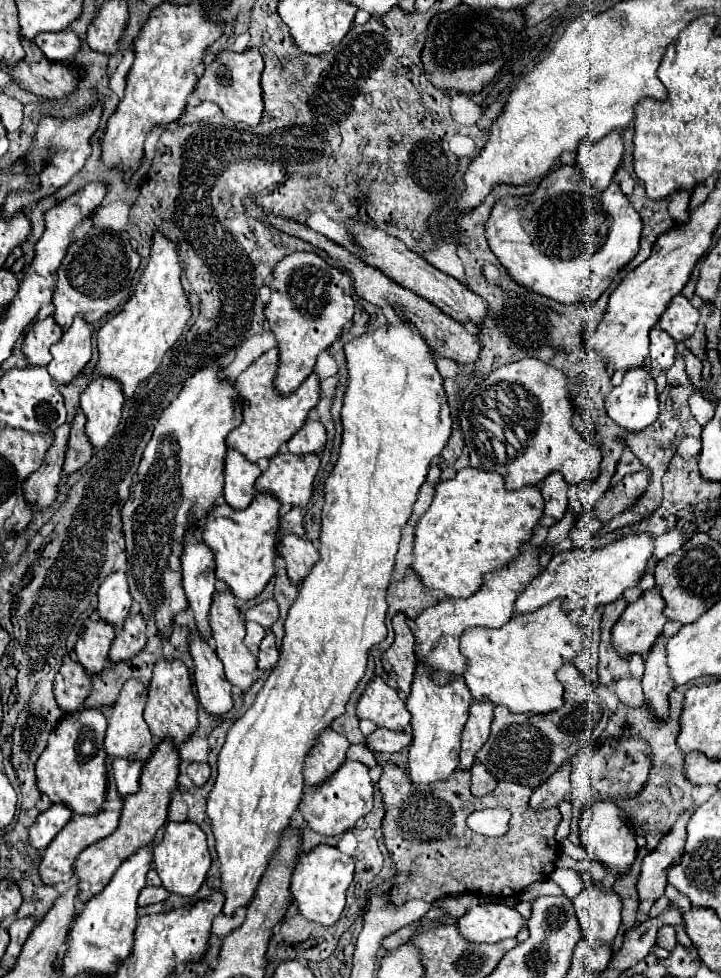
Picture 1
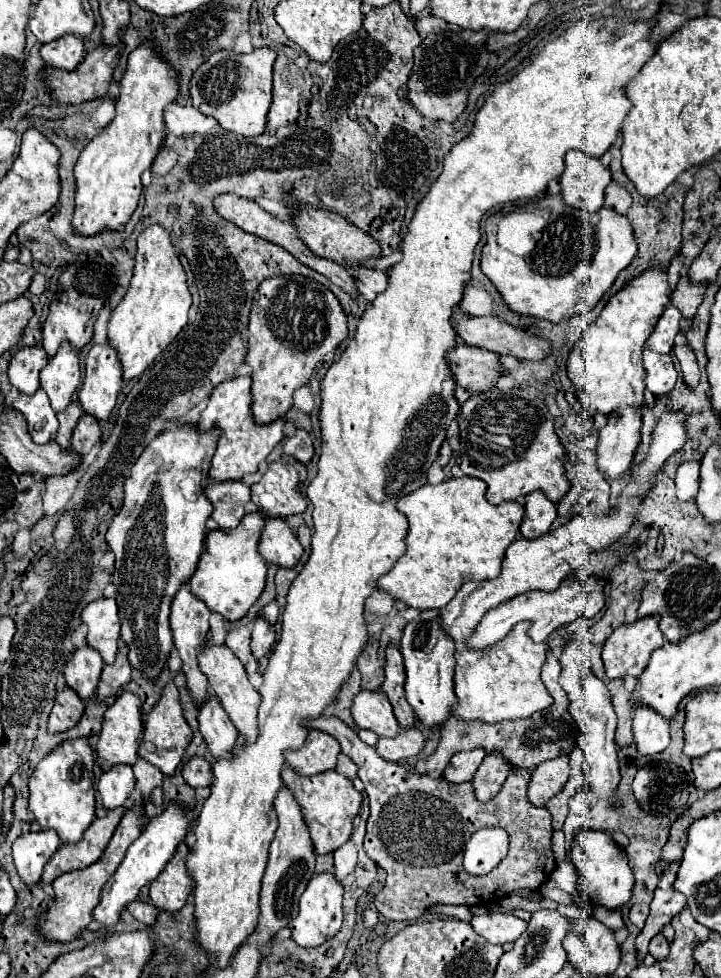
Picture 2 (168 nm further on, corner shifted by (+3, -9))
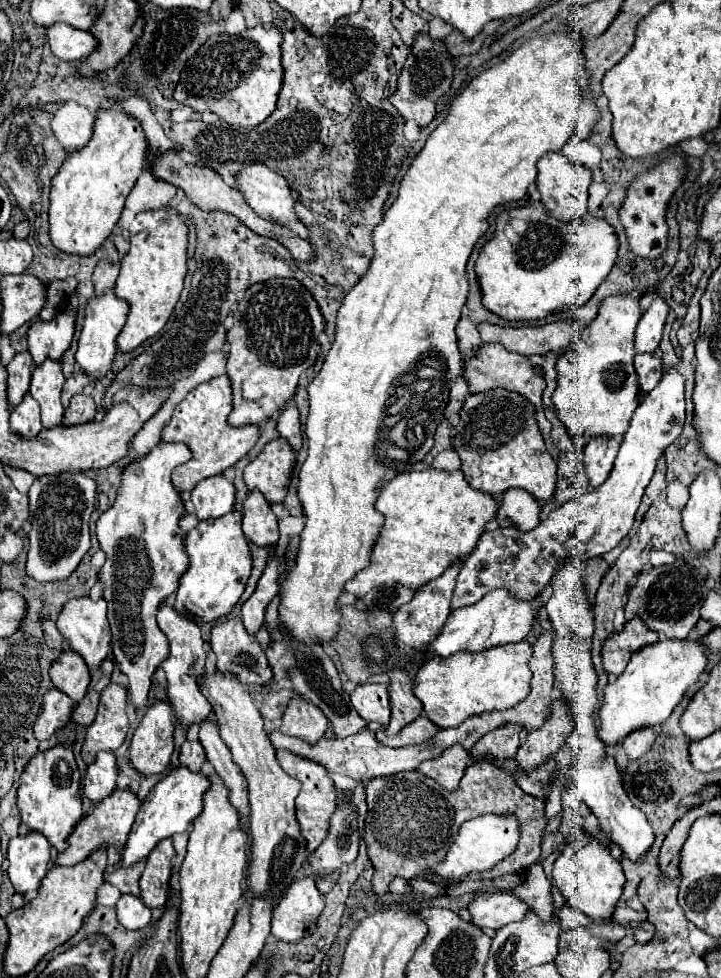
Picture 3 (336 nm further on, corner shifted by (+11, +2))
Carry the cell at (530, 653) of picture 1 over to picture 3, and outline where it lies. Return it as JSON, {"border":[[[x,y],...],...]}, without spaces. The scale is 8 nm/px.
{"border":[[[509,643],[485,649],[481,653],[457,653],[447,659],[433,657],[421,663],[415,675],[415,697],[423,703],[425,715],[441,729],[457,727],[465,719],[487,713],[501,711],[517,705],[529,695],[529,659],[533,651],[531,645]]]}

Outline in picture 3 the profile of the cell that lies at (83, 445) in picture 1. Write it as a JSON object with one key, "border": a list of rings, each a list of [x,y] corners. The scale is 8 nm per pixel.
{"border":[[[75,395],[65,411],[63,417],[63,425],[79,425],[79,423],[87,423],[95,419],[95,401],[89,395]]]}

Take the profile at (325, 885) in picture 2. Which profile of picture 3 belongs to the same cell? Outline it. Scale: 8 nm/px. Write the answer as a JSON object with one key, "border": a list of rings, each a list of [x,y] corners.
{"border":[[[315,879],[295,881],[285,899],[275,907],[271,921],[271,935],[295,943],[315,931],[317,917],[323,911],[323,897],[317,891]]]}

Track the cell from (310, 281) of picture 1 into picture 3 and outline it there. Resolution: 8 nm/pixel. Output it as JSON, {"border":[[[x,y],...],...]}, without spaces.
{"border":[[[269,279],[265,283],[251,285],[245,291],[245,297],[239,301],[237,311],[233,313],[233,321],[233,327],[227,331],[227,375],[233,389],[233,411],[229,413],[229,425],[261,425],[295,397],[299,375],[309,365],[313,365],[317,357],[317,335],[325,329],[325,321],[317,301],[297,279]]]}

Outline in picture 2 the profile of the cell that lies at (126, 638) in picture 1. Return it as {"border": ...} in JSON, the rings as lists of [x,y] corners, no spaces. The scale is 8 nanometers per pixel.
{"border":[[[125,644],[119,646],[119,654],[117,654],[117,660],[109,666],[103,668],[103,674],[101,674],[101,680],[99,680],[99,686],[97,686],[97,698],[105,698],[105,700],[113,700],[115,692],[127,684],[131,680],[131,674],[133,674],[133,666],[129,666],[129,648]]]}

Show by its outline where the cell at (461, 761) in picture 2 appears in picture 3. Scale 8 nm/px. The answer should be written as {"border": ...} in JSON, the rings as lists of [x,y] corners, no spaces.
{"border":[[[453,745],[447,747],[441,757],[437,759],[429,759],[425,763],[421,763],[421,767],[417,767],[423,775],[435,779],[441,787],[455,791],[459,787],[459,781],[469,765],[469,751],[465,751],[461,745]]]}

